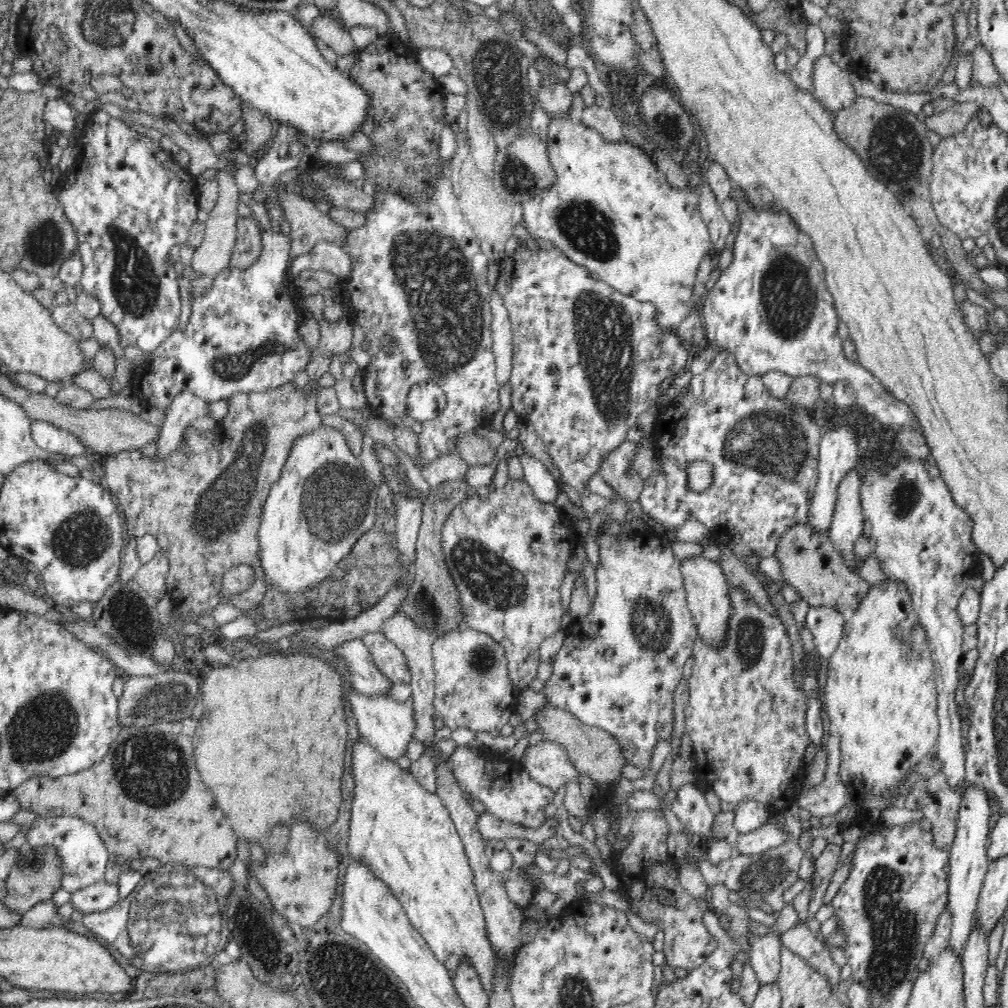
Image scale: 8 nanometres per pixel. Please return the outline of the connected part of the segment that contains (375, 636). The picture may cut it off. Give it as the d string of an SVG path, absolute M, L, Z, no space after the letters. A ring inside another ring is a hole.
M382 631L368 632L362 636L362 643L368 647L378 670L392 683L409 684L411 674L404 653L390 642Z

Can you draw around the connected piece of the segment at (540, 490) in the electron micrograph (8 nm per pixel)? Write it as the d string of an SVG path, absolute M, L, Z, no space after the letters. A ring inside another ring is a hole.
M527 451L519 457L524 473L523 478L534 491L536 498L548 503L554 502L562 492L554 476L550 474L541 461L535 459Z

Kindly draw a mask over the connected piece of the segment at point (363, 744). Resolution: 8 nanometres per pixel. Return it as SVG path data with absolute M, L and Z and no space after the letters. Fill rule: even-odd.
M362 737L352 746L352 776L354 798L347 842L350 858L368 865L376 879L392 889L412 926L450 974L462 963L470 963L478 971L482 987L490 996L494 971L501 958L489 943L485 916L474 887L474 873L450 812L437 794L426 791L409 771L403 770L396 761L381 756Z

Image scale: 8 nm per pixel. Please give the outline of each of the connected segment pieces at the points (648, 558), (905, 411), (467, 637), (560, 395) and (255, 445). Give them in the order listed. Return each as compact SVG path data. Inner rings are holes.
M598 530L597 542L599 548L599 564L595 570L597 580L596 597L593 605L590 605L590 612L582 619L573 622L567 630L565 630L565 638L563 644L553 663L553 672L550 678L545 682L543 692L547 696L547 702L557 706L560 709L571 712L580 722L587 724L596 729L604 729L608 731L619 742L623 749L623 754L627 758L627 763L634 767L644 769L647 772L652 770L652 750L656 748L656 744L660 741L672 741L672 722L674 720L674 690L680 684L680 680L687 675L688 662L691 658L694 639L698 637L696 623L692 620L690 609L687 607L686 593L684 588L684 579L681 575L680 560L672 554L672 548L668 544L668 538L664 536L664 540L658 540L656 536L648 536L648 532L636 532L628 539L618 539L617 536L611 534L601 534ZM612 648L613 655L606 659L604 650Z
M734 185L734 188L729 192L729 196L736 200L737 204L737 216L739 218L739 228L736 234L736 239L734 240L732 249L732 262L729 268L726 268L721 272L721 276L716 282L715 286L708 292L706 296L706 301L700 304L700 315L705 327L705 337L706 344L715 346L718 349L726 350L735 356L736 362L739 367L746 373L752 375L763 375L766 372L783 372L788 376L794 377L804 377L804 376L814 376L818 377L820 382L835 383L837 380L847 381L851 384L856 392L857 401L861 402L862 411L870 414L870 416L876 416L882 424L886 424L889 428L893 430L902 430L902 428L913 428L914 430L920 430L920 423L916 419L916 415L912 413L912 410L900 400L897 400L886 391L886 387L868 372L858 363L851 363L845 358L843 351L843 341L840 339L838 334L838 324L840 322L838 313L836 313L834 298L830 295L825 282L825 269L824 266L818 261L816 251L814 251L814 245L812 244L812 239L806 234L802 233L798 229L798 225L794 223L794 219L790 217L788 211L784 212L774 212L768 211L768 209L760 209L756 206L750 207L746 201L744 201L744 196L747 196L746 191L742 187Z
M454 629L432 639L435 716L455 733L461 728L498 735L512 716L514 683L507 669L506 650L489 634L474 629Z
M520 241L519 247L509 258L499 261L500 276L496 282L495 290L500 293L500 299L509 314L512 326L513 355L509 384L512 389L512 411L519 418L532 424L536 434L543 440L546 452L550 454L554 466L558 468L563 481L573 486L578 492L586 493L588 479L599 472L600 463L617 449L628 436L628 430L634 426L636 418L652 406L656 406L659 396L664 390L666 382L677 377L690 363L694 350L678 339L675 330L663 329L655 320L655 308L651 303L644 303L612 289L604 280L592 279L590 272L584 267L572 262L558 247L550 249L531 250L526 241Z
M283 385L260 394L236 394L228 398L228 414L217 422L214 429L204 435L188 425L179 445L165 459L158 461L156 455L144 456L140 448L117 452L104 459L102 485L114 497L119 516L125 521L126 538L136 536L138 540L144 534L155 536L159 551L165 554L169 562L165 585L173 608L179 610L179 614L212 615L212 610L222 602L220 590L224 574L239 564L247 564L254 569L254 582L245 592L233 595L232 606L247 612L263 600L268 585L260 566L258 529L261 514L272 483L280 478L296 438L321 426L322 416L317 410L320 387L310 389L287 388Z

